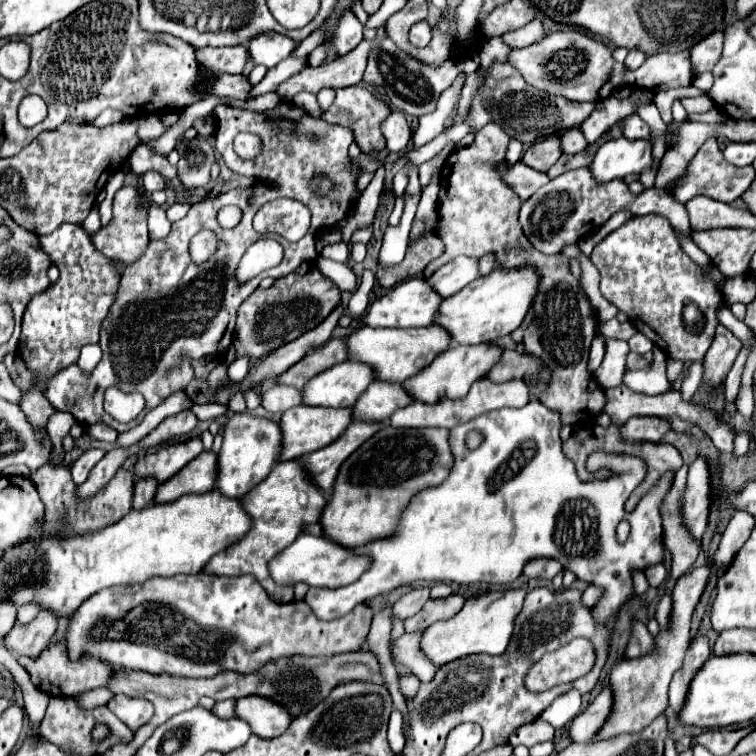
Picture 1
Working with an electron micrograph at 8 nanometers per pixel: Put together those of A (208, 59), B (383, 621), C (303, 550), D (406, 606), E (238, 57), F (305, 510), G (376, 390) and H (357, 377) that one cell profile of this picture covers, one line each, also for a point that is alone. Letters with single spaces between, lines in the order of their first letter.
A E
B
C
D
F
G
H

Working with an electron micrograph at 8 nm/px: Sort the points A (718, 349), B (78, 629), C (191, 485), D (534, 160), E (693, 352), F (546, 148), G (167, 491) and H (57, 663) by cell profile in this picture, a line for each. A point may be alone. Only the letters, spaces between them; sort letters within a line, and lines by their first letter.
A
B
C G
D F
E
H

